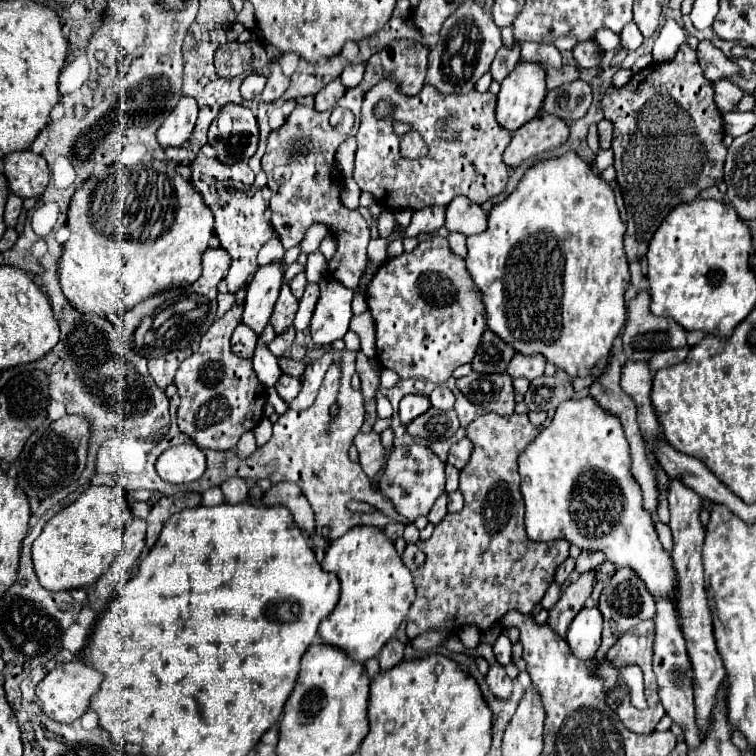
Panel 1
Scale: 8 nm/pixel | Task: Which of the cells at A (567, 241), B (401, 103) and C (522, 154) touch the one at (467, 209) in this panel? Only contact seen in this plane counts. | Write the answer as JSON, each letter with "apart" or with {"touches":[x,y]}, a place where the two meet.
{"A":{"touches":[483,230]},"B":{"touches":[465,197]},"C":"apart"}

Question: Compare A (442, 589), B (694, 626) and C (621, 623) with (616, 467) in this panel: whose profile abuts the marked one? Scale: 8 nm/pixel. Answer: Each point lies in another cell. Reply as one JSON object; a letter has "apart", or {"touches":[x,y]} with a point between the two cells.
{"A":{"touches":[524,505]},"B":{"touches":[674,576]},"C":{"touches":[639,577]}}

